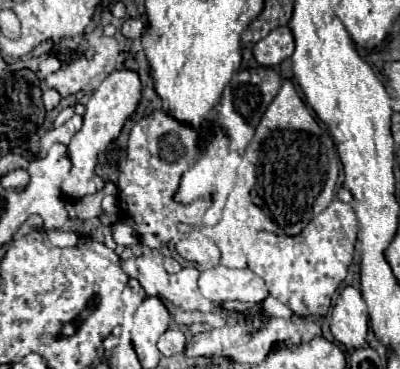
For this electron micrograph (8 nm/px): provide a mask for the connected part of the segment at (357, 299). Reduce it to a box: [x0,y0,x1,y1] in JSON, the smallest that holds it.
[329,288,369,348]

